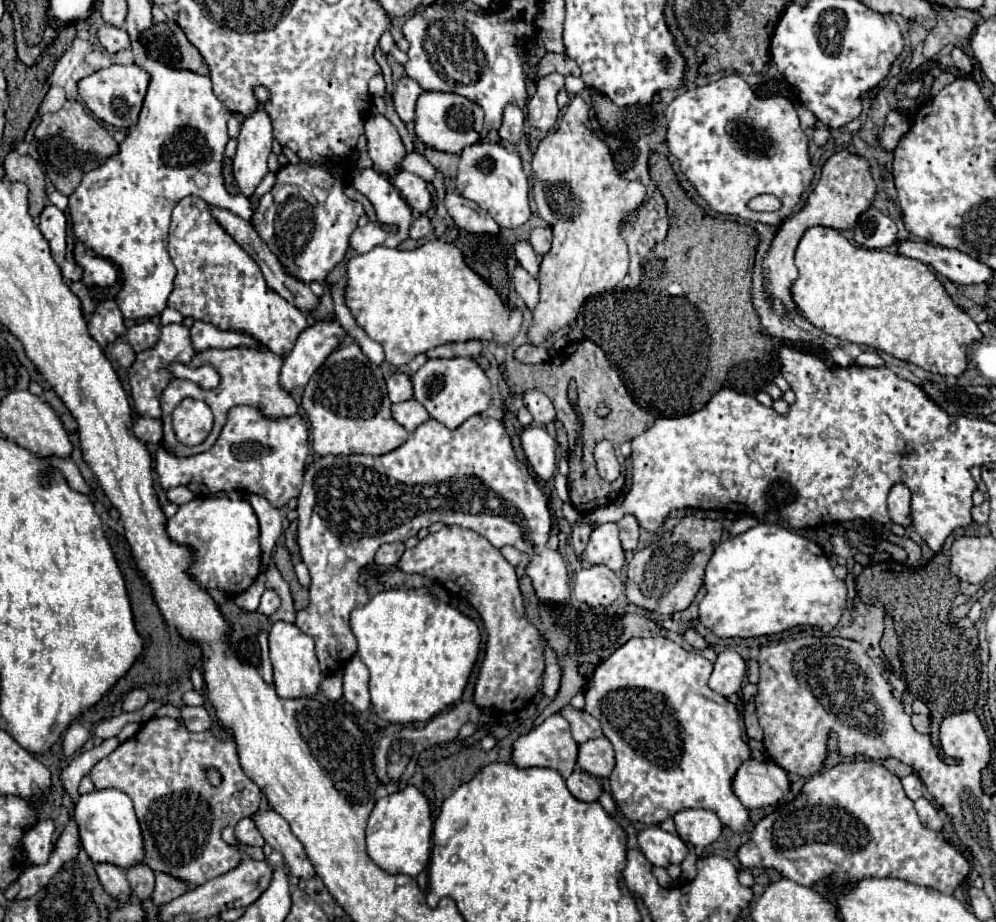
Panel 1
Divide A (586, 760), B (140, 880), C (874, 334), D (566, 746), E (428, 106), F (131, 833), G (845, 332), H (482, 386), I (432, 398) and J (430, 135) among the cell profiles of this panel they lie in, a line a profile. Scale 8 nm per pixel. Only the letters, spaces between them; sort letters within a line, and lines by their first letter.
A
B
C G
D
E J
F
H I

